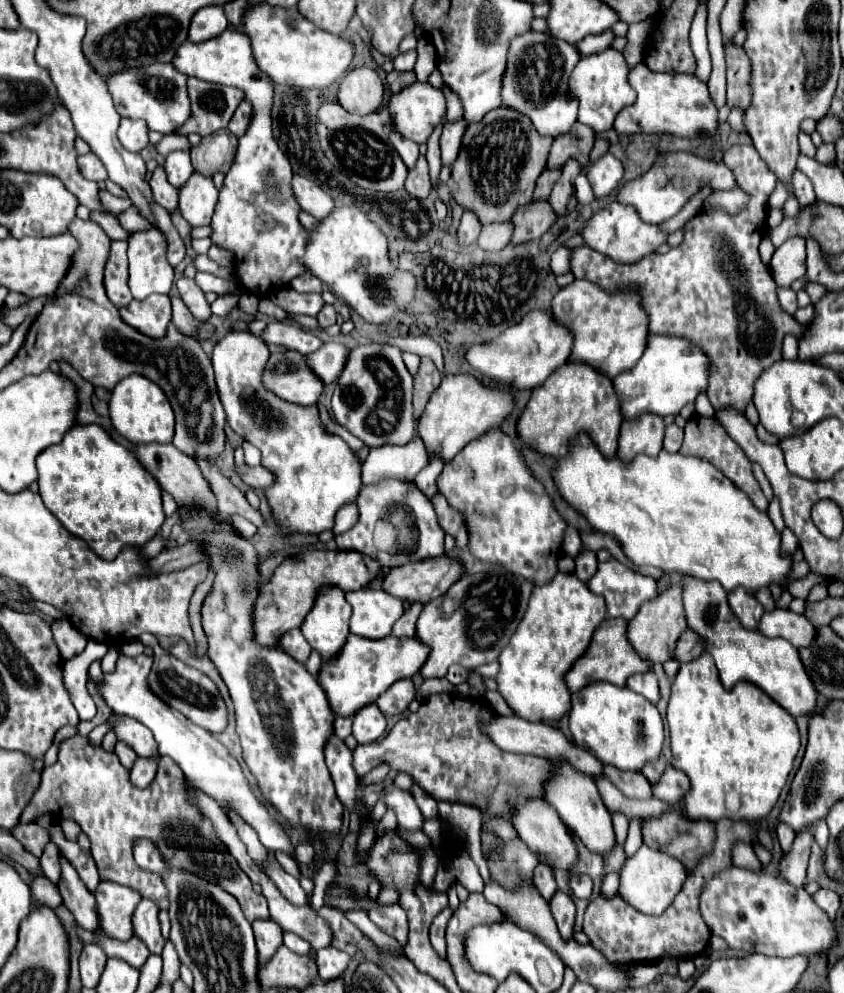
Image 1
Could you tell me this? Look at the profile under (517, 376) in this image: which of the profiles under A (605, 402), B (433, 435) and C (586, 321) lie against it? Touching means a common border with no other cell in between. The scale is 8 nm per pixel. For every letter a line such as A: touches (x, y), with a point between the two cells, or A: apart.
A: touches (550, 374)
B: touches (503, 386)
C: touches (567, 328)

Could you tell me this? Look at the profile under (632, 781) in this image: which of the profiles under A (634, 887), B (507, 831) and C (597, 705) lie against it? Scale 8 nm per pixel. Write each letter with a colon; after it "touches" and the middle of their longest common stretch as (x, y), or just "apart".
A: apart
B: apart
C: touches (619, 768)

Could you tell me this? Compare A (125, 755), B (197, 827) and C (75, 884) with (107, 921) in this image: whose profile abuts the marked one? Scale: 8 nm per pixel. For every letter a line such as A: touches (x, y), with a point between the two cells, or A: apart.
A: apart
B: touches (125, 886)
C: touches (96, 912)

